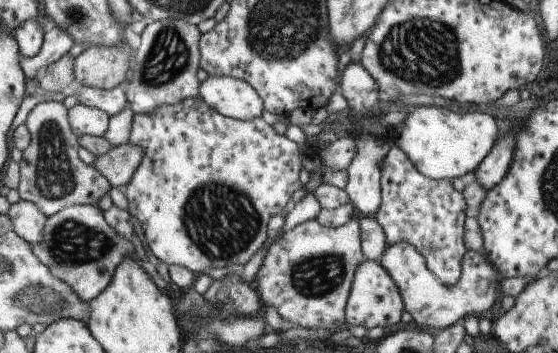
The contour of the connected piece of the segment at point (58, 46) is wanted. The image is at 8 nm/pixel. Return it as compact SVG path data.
M53 27L44 32L41 49L39 53L32 58L24 57L20 61L22 72L27 79L32 79L38 69L47 67L51 62L58 60L63 54L67 54L74 39L62 27Z

